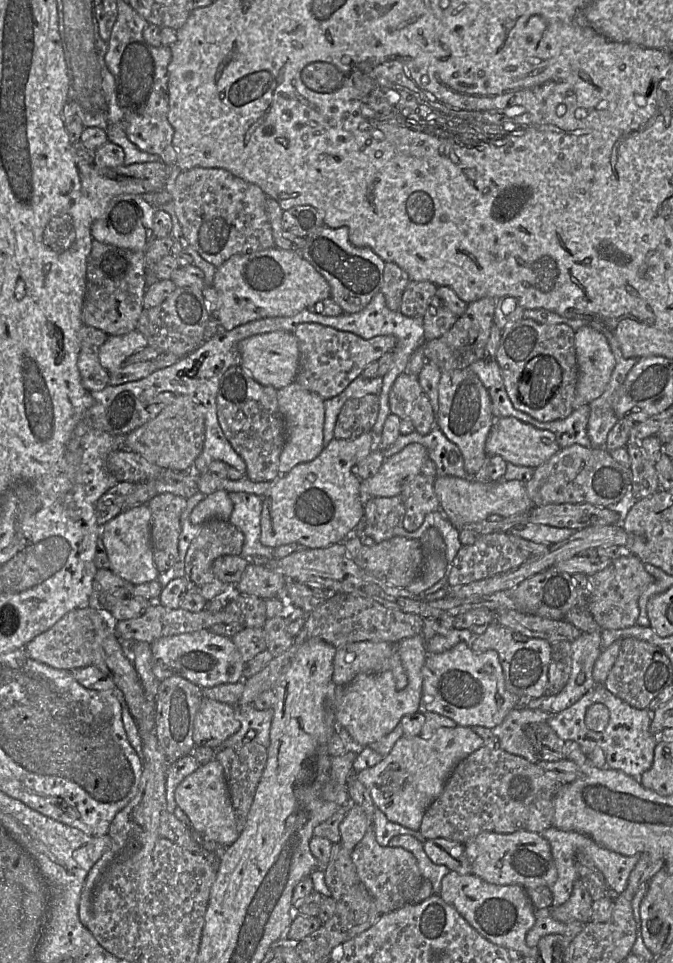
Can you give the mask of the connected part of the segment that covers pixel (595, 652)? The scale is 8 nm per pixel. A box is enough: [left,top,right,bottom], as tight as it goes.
[522,632,602,714]

